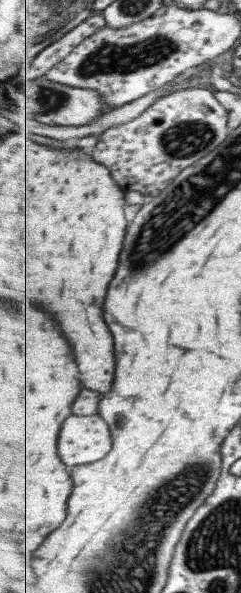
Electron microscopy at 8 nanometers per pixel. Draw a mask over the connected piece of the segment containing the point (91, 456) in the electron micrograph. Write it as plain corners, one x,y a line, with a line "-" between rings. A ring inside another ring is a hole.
71,415
63,424
58,452
69,467
101,462
113,449
110,427
101,415

